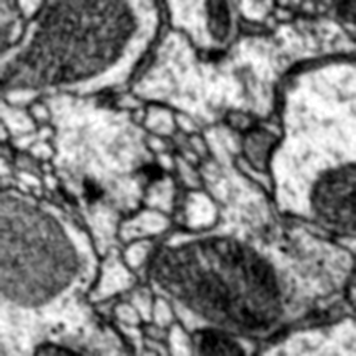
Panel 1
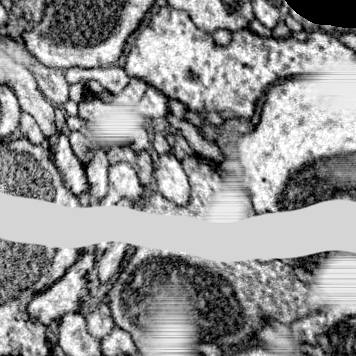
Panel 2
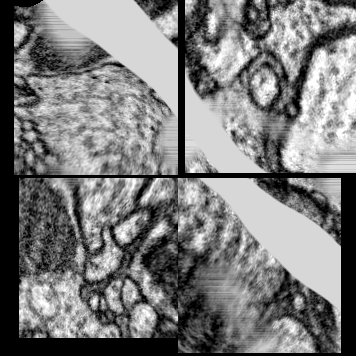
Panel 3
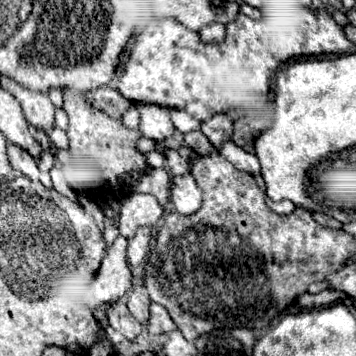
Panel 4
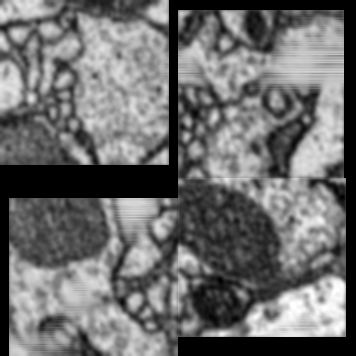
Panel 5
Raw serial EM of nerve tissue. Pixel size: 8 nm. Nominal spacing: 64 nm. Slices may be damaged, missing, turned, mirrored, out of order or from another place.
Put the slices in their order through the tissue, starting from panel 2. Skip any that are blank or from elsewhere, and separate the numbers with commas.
2, 4, 1, 5, 3

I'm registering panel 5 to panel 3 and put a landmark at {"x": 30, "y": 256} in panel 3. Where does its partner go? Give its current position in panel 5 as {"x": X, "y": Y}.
{"x": 58, "y": 245}

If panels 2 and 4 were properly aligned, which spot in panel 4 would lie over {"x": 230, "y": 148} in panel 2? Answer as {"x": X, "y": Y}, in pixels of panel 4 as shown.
{"x": 241, "y": 143}

